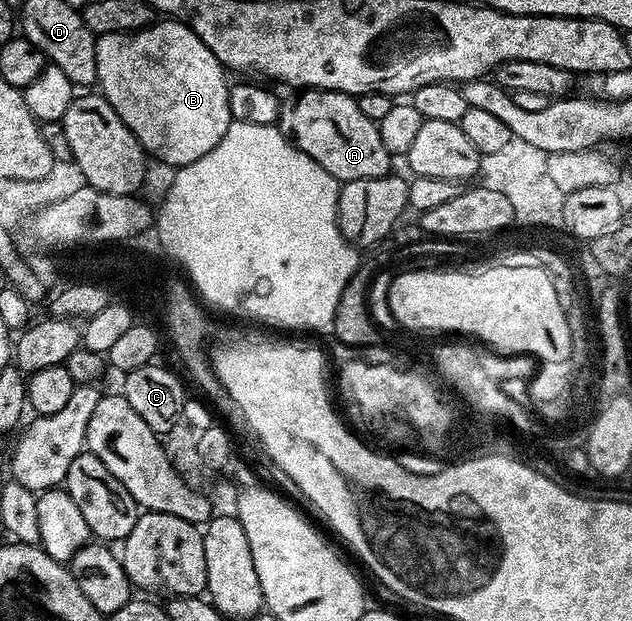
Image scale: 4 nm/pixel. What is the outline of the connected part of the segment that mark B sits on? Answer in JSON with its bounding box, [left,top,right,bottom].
[95,18,234,169]

